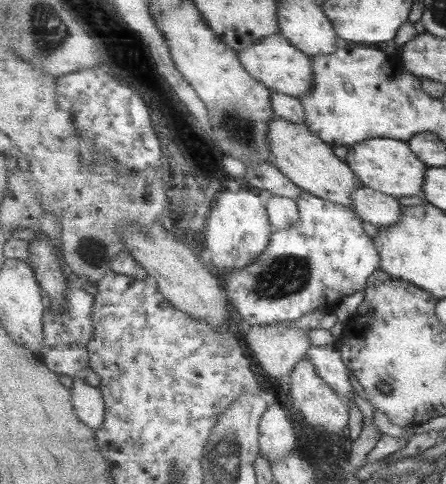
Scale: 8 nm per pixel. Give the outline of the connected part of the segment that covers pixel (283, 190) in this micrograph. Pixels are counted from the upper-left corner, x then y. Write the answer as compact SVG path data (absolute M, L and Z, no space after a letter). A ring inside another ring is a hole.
M258 164L258 166L247 166L244 180L252 187L272 192L273 196L284 196L298 200L304 190L293 184L293 182L275 165Z

